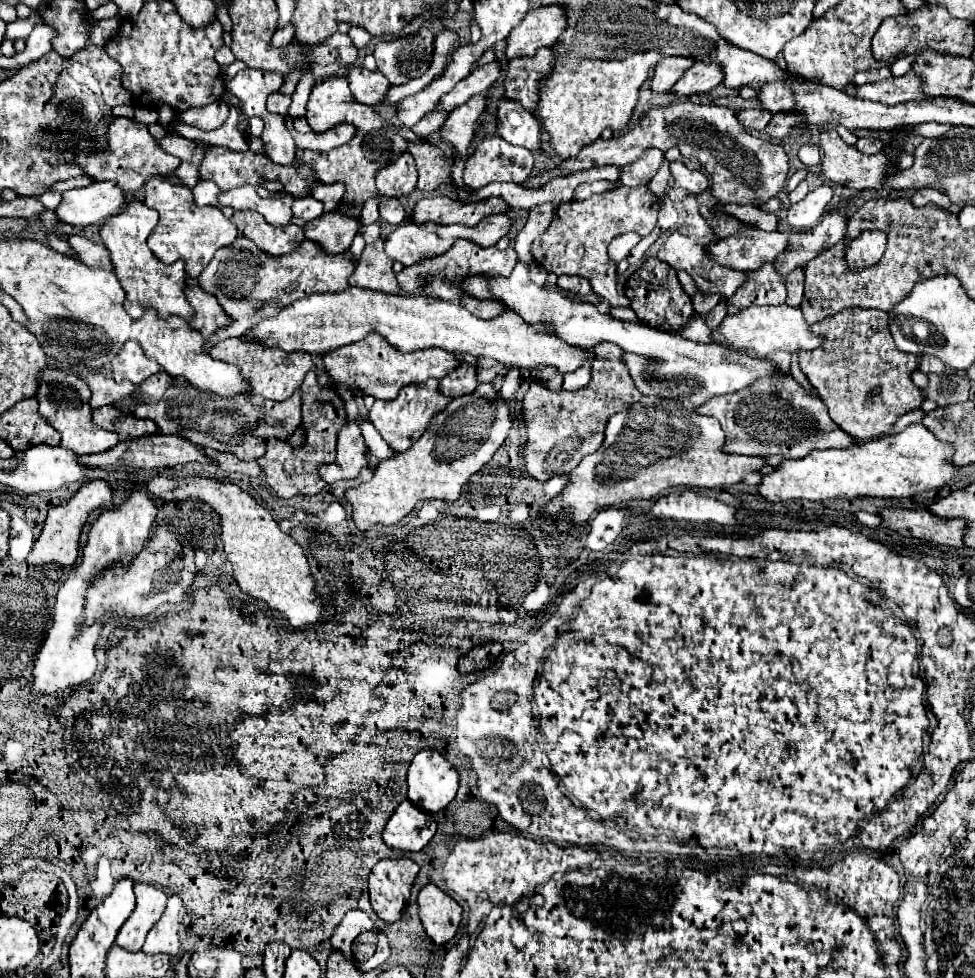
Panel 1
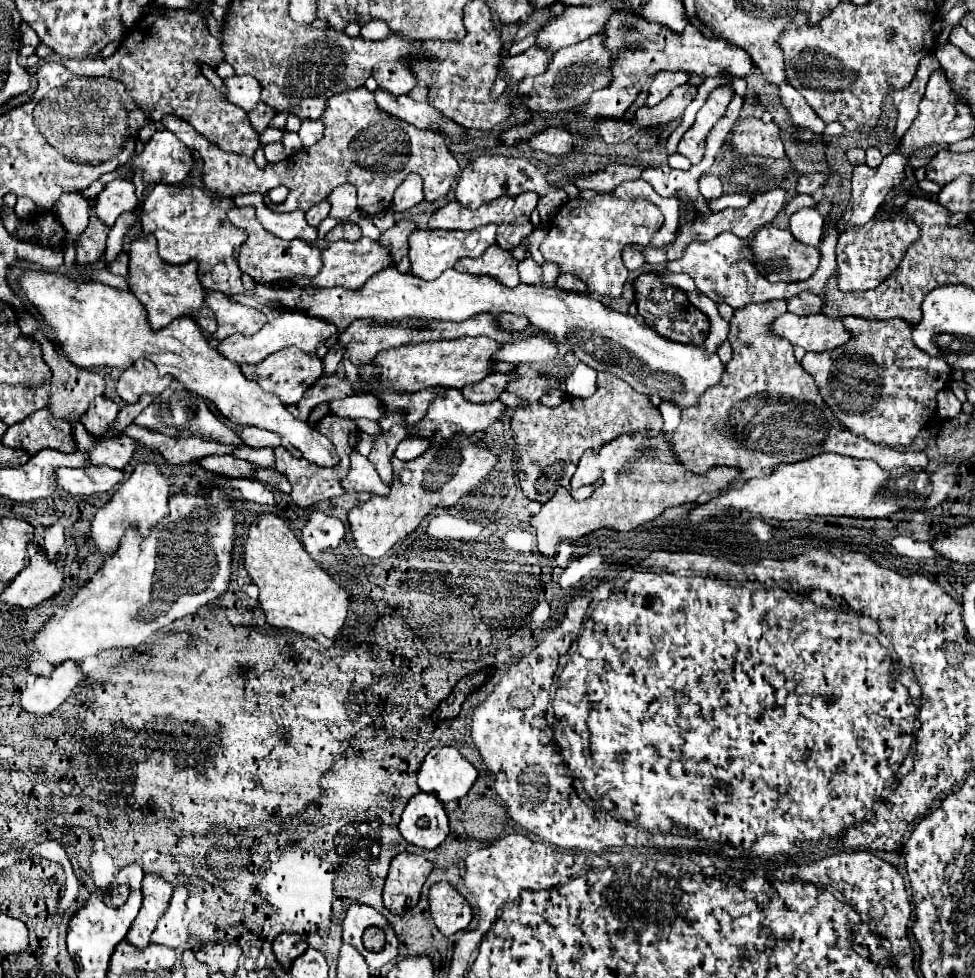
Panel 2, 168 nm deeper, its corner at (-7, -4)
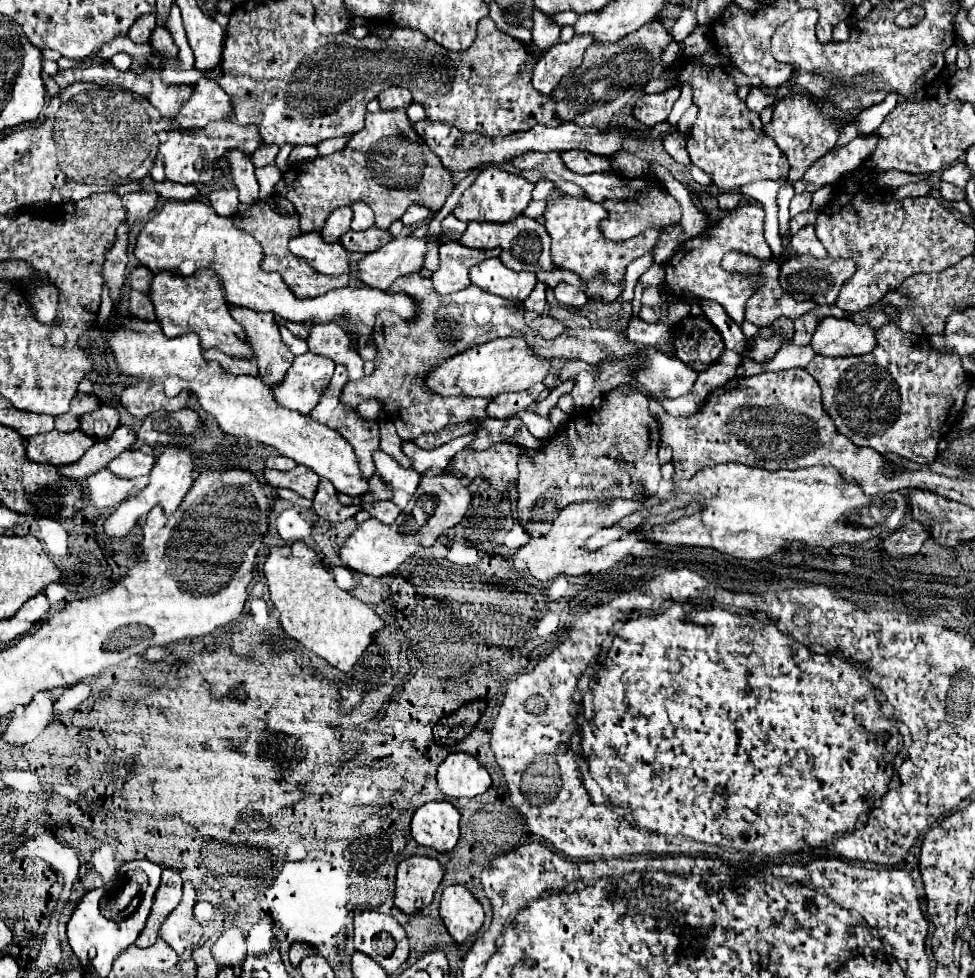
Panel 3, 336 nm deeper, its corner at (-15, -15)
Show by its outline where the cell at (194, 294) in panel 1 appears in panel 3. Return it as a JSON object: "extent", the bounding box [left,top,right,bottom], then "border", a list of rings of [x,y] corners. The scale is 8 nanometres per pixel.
{"extent":[245,311,294,385],"border":[[[253,311],[253,324],[252,324],[253,327],[252,329],[246,328],[245,331],[247,335],[247,341],[248,343],[250,343],[250,347],[252,347],[252,353],[254,353],[250,361],[256,361],[256,363],[258,363],[258,367],[260,367],[260,377],[262,377],[262,381],[264,381],[264,383],[268,383],[268,385],[276,385],[276,383],[280,383],[280,381],[284,379],[284,375],[286,375],[286,371],[288,371],[288,367],[290,367],[290,365],[292,365],[292,361],[294,361],[294,355],[292,355],[292,351],[290,351],[290,349],[288,349],[288,347],[286,347],[286,345],[282,343],[282,337],[280,337],[279,326],[276,323],[276,321],[275,321],[275,329],[272,329],[272,327],[270,327],[270,323],[268,324],[267,322],[267,324],[264,324],[264,321],[262,321],[262,319],[266,319],[264,318],[266,316],[268,321],[268,316],[270,319],[270,315],[271,315],[271,319],[272,317],[274,318],[273,314],[270,312],[262,313],[262,312]]]}

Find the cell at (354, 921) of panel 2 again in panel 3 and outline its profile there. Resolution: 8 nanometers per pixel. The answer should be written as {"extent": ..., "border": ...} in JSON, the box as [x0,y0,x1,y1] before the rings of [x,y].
{"extent":[354,913,406,955],"border":[[[358,913],[354,917],[354,947],[356,951],[368,953],[370,955],[370,943],[378,933],[390,933],[394,937],[394,941],[398,939],[406,939],[406,933],[402,929],[402,925],[384,913]]]}

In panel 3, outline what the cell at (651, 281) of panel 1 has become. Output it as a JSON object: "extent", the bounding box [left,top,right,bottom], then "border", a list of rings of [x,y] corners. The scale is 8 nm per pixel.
{"extent":[670,315,724,371],"border":[[[688,315],[676,323],[670,343],[676,357],[694,371],[704,371],[706,365],[714,363],[724,351],[718,329],[704,315]]]}

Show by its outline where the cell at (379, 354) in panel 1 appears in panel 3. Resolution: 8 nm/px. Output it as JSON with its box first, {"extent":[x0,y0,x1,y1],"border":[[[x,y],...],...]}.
{"extent":[424,337,550,397],"border":[[[506,337],[476,345],[460,355],[450,357],[448,361],[438,363],[424,379],[424,385],[442,397],[462,395],[462,397],[496,397],[506,391],[524,391],[534,383],[542,381],[548,373],[550,363],[532,355],[526,341],[518,337]]]}

